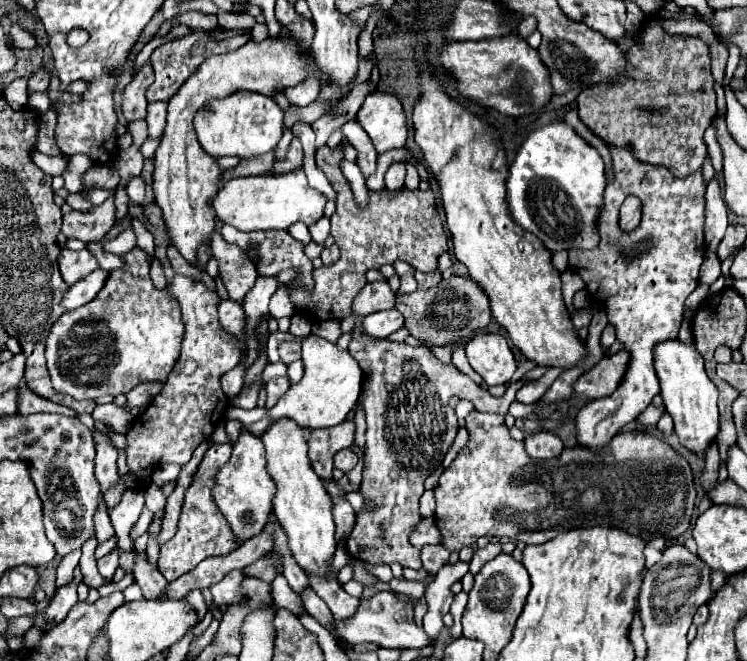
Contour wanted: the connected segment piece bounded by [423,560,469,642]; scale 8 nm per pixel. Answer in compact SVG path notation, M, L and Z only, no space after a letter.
M457 560L455 564L445 564L439 568L435 580L427 584L425 590L425 600L427 600L427 614L423 618L423 628L429 640L437 640L441 628L443 628L443 616L449 612L453 592L451 586L453 582L461 580L469 570L469 564L463 560Z

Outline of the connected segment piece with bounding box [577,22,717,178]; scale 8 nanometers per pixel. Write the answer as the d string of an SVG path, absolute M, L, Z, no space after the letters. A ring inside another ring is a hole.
M647 22L641 30L641 40L637 46L625 52L629 66L637 66L637 72L629 80L615 86L593 86L577 96L579 118L583 124L603 138L607 144L629 144L635 156L647 164L663 164L679 178L689 176L701 168L707 146L703 142L703 132L717 114L713 76L709 68L709 46L693 36L669 36L659 28L657 22ZM643 108L653 108L655 114L647 114Z

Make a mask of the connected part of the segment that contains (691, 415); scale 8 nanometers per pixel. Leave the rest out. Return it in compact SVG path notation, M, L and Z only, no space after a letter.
M679 338L659 342L653 348L653 364L655 372L661 384L661 396L667 412L673 418L675 424L675 434L679 442L705 456L707 446L715 440L717 428L719 428L719 414L717 414L717 388L713 382L707 378L701 354L695 350L695 344L685 344Z

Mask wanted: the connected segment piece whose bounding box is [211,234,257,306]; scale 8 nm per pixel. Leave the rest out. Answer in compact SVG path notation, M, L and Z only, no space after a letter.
M213 234L211 254L219 260L219 272L221 272L223 284L227 288L229 300L243 306L245 294L253 288L253 284L257 280L255 264L249 260L249 256L245 256L245 252L241 248L229 246L221 238L221 234Z

